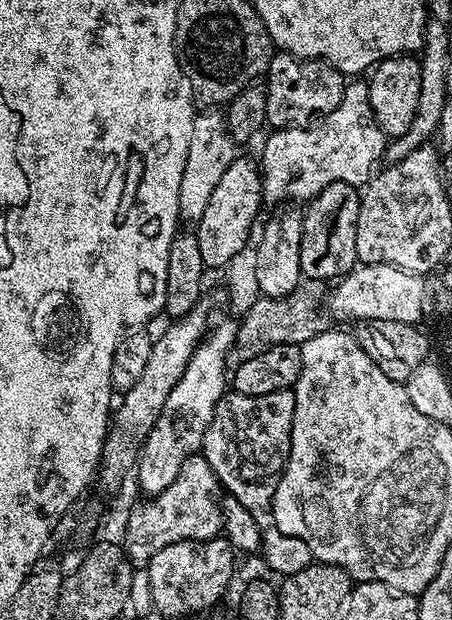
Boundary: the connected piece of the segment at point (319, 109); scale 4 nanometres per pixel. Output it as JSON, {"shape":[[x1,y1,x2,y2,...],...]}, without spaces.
{"shape":[[277,51,266,73,266,121,273,129,306,128,323,122,344,97,345,77,323,60,302,60]]}

